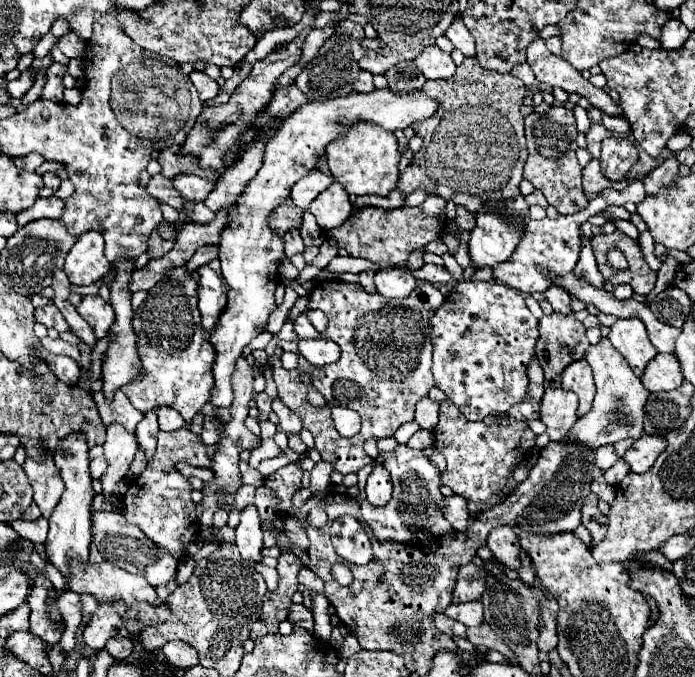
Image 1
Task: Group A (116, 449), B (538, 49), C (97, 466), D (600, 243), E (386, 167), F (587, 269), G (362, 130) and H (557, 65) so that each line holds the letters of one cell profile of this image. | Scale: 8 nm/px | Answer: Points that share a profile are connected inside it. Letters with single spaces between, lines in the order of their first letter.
A
B H
C
D
E G
F

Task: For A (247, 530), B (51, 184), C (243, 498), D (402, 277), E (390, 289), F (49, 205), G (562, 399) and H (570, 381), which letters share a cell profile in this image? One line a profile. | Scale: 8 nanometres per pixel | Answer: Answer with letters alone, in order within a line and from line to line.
A
B
C
D E
F
G
H

